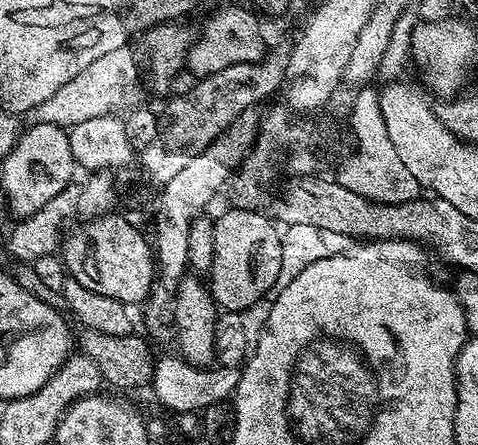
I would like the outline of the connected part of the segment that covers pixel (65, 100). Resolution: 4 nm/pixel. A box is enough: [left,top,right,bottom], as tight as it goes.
[32,45,141,129]

